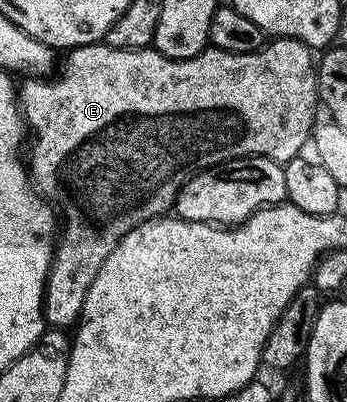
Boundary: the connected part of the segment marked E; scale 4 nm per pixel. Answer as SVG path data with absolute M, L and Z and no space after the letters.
M274 37L255 52L246 54L206 48L194 58L168 58L152 48L115 48L106 46L104 41L93 42L90 46L74 46L66 54L69 55L66 56L65 63L62 66L60 63L59 69L52 76L29 76L19 86L19 105L25 125L31 131L31 141L27 146L29 177L37 193L46 203L52 204L59 215L59 237L55 242L53 263L49 266L49 275L45 281L45 320L53 328L69 328L80 319L83 300L87 300L91 280L95 280L99 268L103 268L103 260L111 256L115 244L119 244L119 240L123 240L127 232L144 222L168 215L174 209L178 192L189 178L211 166L220 166L222 162L230 162L233 158L247 158L251 154L258 154L282 164L291 161L304 151L301 150L304 146L306 149L313 133L315 119L318 117L317 110L319 111L315 54L298 38Z

